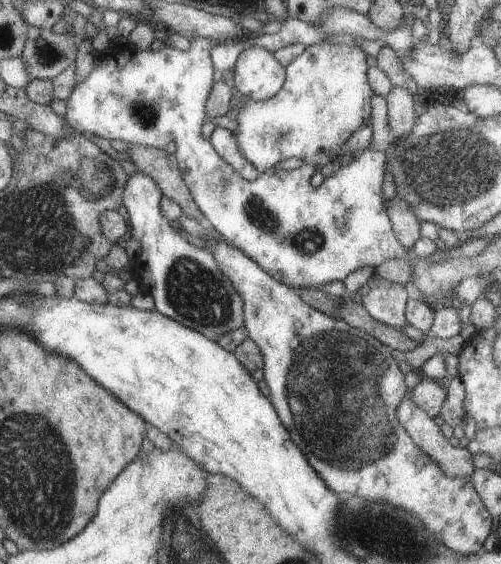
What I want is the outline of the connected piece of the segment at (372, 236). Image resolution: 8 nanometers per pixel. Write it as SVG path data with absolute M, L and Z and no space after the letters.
M195 38L191 41L191 46L187 52L177 50L177 48L166 47L160 51L140 50L137 49L128 40L120 43L111 42L107 50L102 53L94 53L94 62L92 69L88 76L81 80L74 80L75 86L73 86L73 93L69 98L68 104L68 122L69 125L79 133L83 134L93 134L95 136L101 136L101 138L107 140L120 140L126 142L128 145L137 144L137 146L151 146L154 148L164 149L170 142L176 144L176 157L179 169L181 170L181 176L193 196L193 200L197 202L197 206L201 208L201 212L205 216L206 222L212 225L215 230L223 236L224 240L228 243L231 242L233 246L241 250L244 254L247 254L251 260L256 264L259 264L265 272L270 276L273 276L275 280L289 286L296 290L296 288L303 288L305 286L317 288L321 284L327 284L333 281L344 281L346 278L362 267L371 267L376 269L381 266L383 262L387 260L399 259L405 260L405 262L417 262L421 258L427 258L434 255L438 249L434 241L427 239L426 237L421 237L413 249L404 248L397 240L397 236L394 234L393 226L391 220L389 219L389 214L385 210L385 200L383 199L382 185L384 182L385 166L387 157L383 152L373 152L369 149L363 151L358 151L353 155L353 161L346 166L336 166L335 172L330 177L325 178L325 181L318 188L313 188L309 178L311 178L311 170L309 166L301 166L295 170L284 170L282 167L276 166L271 170L267 170L265 174L262 174L257 178L257 180L247 181L245 178L241 178L237 172L229 165L213 148L213 144L209 140L206 140L201 132L202 127L206 122L208 122L209 116L205 112L205 102L209 98L209 92L213 90L215 82L215 68L213 67L213 62L211 60L210 52L214 48L216 43L212 42L209 38Z

